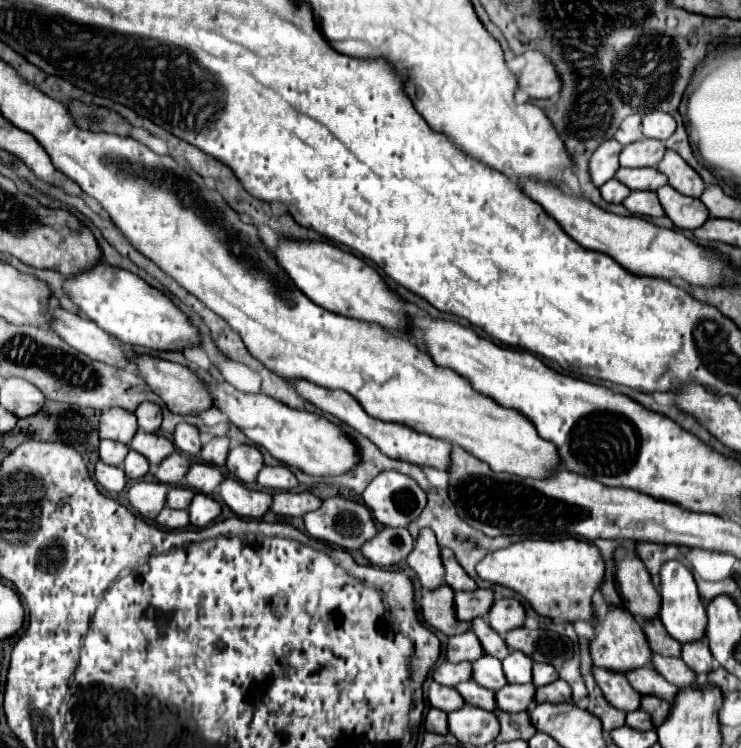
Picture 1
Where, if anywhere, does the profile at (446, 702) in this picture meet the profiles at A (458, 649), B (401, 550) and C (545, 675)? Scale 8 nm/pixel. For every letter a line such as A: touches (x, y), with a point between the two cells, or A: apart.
A: apart
B: apart
C: apart

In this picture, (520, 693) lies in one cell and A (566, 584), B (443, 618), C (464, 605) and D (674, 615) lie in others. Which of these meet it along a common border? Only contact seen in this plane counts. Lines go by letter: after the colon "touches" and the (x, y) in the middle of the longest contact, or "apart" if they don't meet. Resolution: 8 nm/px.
A: apart
B: apart
C: apart
D: apart

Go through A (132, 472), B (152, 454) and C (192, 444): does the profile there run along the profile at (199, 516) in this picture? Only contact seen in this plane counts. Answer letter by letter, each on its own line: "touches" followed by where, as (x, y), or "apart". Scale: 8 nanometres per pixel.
A: apart
B: apart
C: apart

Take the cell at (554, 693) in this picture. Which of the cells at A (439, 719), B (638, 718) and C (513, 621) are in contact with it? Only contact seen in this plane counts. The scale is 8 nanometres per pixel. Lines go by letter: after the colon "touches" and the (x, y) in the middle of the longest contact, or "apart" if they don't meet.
A: apart
B: apart
C: apart

